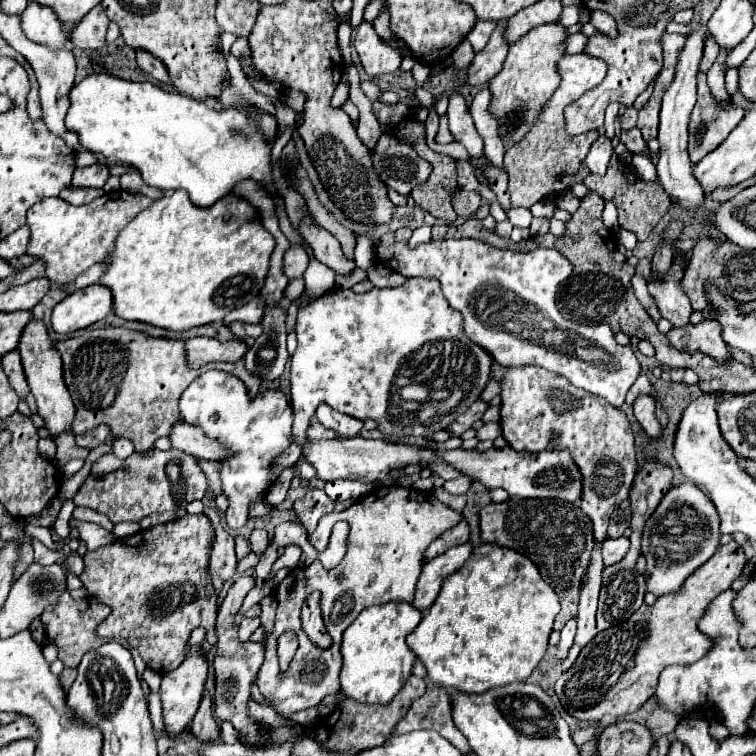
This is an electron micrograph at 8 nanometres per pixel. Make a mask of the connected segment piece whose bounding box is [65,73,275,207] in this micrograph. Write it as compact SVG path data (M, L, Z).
M93 73L75 83L69 91L69 111L65 125L69 131L79 135L81 145L91 153L103 153L107 159L117 159L139 167L145 185L175 191L189 191L191 201L197 207L211 207L217 199L229 195L239 179L251 177L259 185L265 185L267 191L275 191L271 179L271 147L265 143L257 125L247 119L245 113L237 109L215 111L205 107L203 101L197 101L183 93L169 93L149 81L133 83L107 73Z

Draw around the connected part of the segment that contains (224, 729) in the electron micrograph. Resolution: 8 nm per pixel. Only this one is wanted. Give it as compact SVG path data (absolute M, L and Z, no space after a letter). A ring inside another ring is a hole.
M223 722L220 726L221 738L226 744L233 744L239 741L239 732L230 722Z

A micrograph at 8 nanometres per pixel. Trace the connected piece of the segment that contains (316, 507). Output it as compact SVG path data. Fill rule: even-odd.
M313 489L313 491L309 491L303 499L297 499L295 505L293 505L293 509L297 511L297 515L299 515L301 523L305 525L307 533L311 535L323 515L335 513L335 511L339 511L339 509L340 512L344 511L349 508L352 503L354 503L353 499L335 503L335 501L331 501L331 499L325 495L325 491Z

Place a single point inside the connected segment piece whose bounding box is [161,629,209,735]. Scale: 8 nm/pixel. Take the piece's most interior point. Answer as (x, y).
(181, 690)

